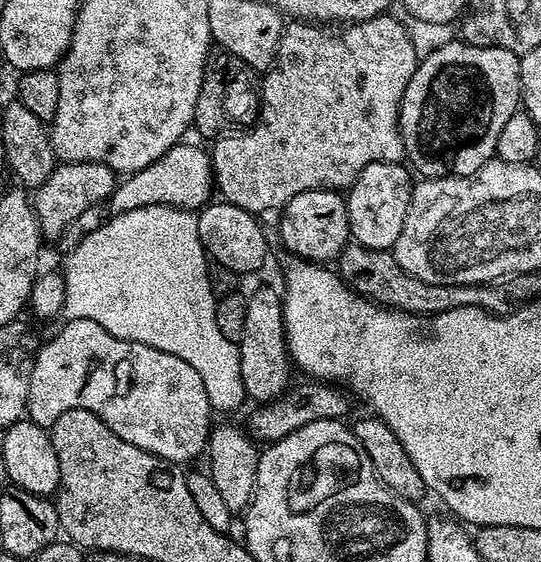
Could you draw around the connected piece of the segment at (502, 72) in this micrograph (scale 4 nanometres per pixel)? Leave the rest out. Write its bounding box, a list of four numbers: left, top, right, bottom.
[400,42,520,176]

